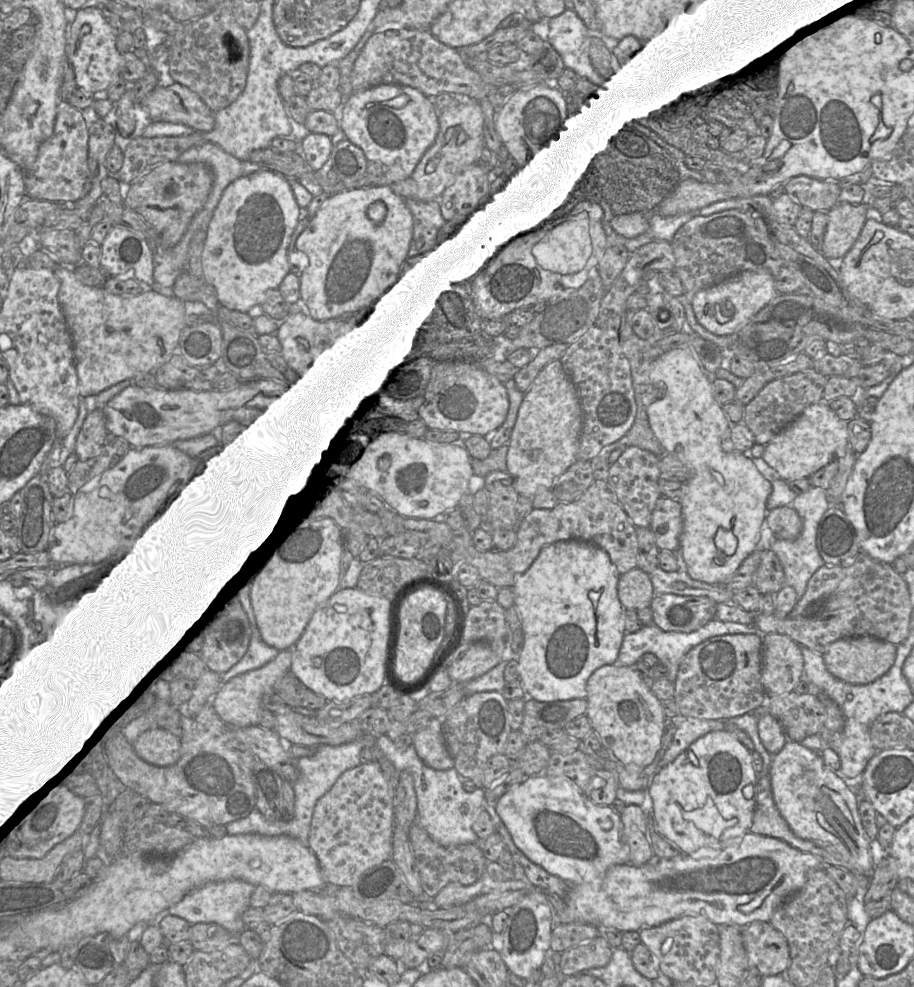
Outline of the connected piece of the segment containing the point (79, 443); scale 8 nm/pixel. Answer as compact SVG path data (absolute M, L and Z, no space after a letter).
M103 409L89 412L76 440L75 453L79 460L85 461L96 455L105 444L107 434Z

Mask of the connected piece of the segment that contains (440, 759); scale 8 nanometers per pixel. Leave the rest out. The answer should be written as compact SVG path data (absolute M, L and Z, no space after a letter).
M432 718L428 726L413 734L413 745L419 758L432 769L448 770L454 760L447 749L442 718Z

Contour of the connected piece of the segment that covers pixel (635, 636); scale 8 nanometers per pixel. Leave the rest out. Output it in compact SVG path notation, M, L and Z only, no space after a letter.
M712 619L704 626L692 632L675 632L663 631L655 624L643 626L634 633L625 633L619 650L619 654L615 663L616 666L634 666L645 653L652 653L658 659L659 663L667 668L667 678L675 682L677 672L683 657L695 646L715 636L726 634L760 634L759 629L755 625L744 625L735 622L720 621Z

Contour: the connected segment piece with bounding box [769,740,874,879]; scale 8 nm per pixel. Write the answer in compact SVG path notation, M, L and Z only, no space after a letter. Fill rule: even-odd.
M791 740L773 755L769 776L774 802L794 834L833 848L858 873L871 879L874 865L870 840L862 826L855 791L860 779L845 780L826 765L821 751L813 751Z

